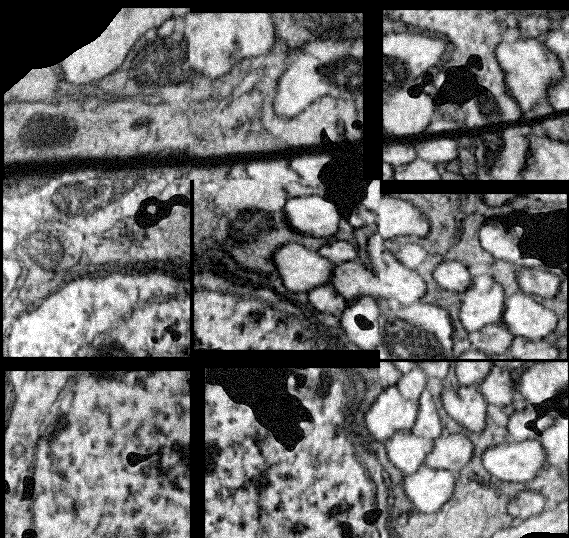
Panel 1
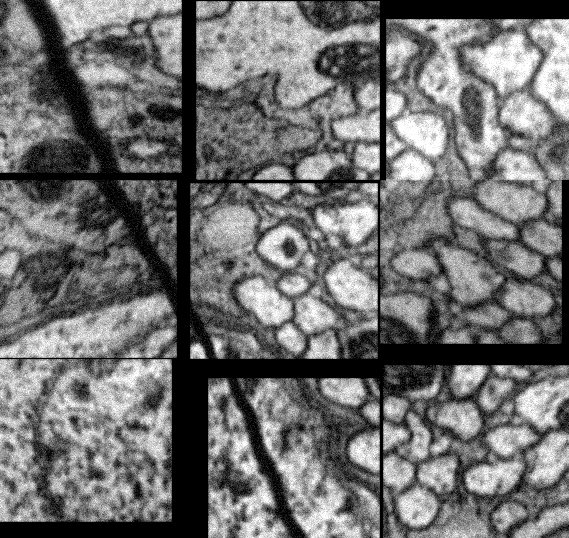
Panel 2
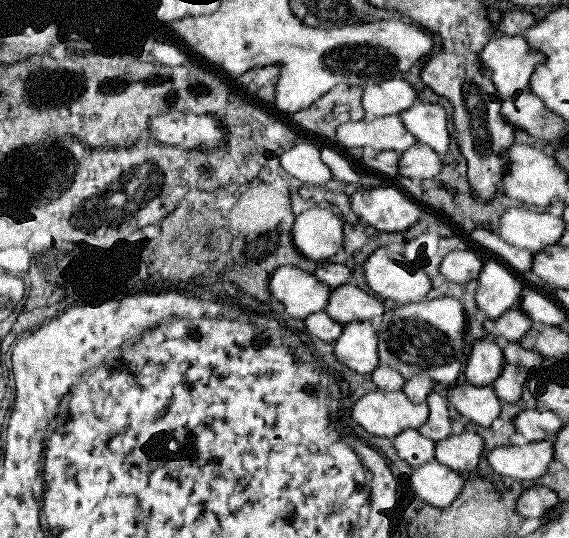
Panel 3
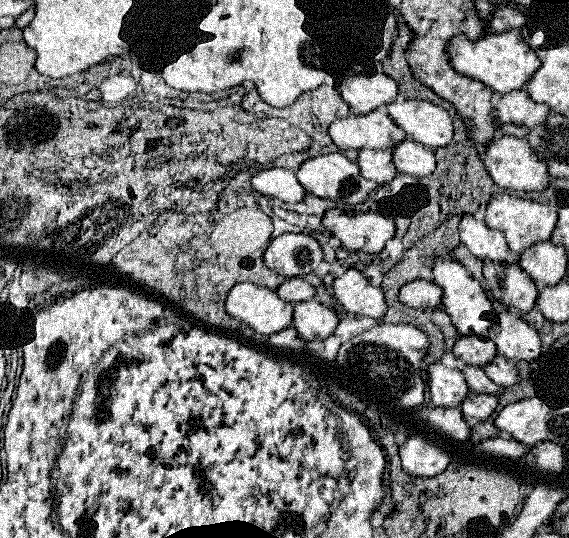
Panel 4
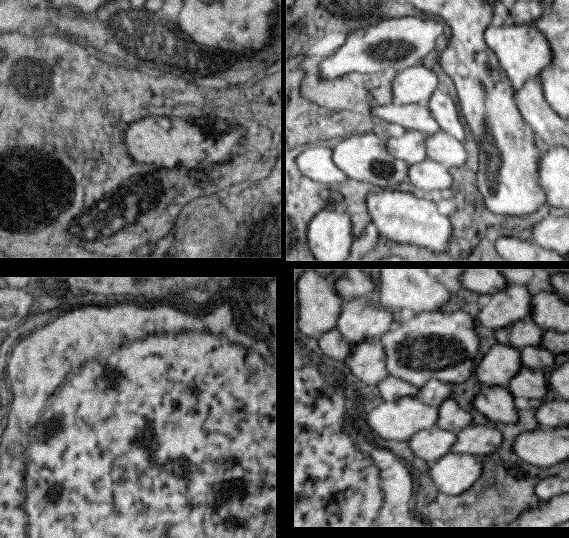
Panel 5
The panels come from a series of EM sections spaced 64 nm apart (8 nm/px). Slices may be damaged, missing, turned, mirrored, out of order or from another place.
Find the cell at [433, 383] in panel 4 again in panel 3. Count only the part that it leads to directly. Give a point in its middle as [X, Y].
[485, 364]

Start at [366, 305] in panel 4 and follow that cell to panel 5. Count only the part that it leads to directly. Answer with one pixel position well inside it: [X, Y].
[404, 284]

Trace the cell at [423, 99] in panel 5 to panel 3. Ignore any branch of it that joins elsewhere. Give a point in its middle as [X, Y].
[395, 96]

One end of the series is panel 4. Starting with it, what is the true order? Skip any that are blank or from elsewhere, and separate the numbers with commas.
4, 2, 3, 1, 5

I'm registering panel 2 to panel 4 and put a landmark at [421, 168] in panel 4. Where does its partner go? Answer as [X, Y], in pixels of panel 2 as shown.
[410, 175]

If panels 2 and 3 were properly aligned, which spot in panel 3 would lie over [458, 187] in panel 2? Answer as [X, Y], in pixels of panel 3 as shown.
[472, 212]

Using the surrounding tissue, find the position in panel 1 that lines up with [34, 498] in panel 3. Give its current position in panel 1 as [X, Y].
[28, 507]

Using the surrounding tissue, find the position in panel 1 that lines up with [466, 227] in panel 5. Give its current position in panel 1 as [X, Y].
[454, 225]

